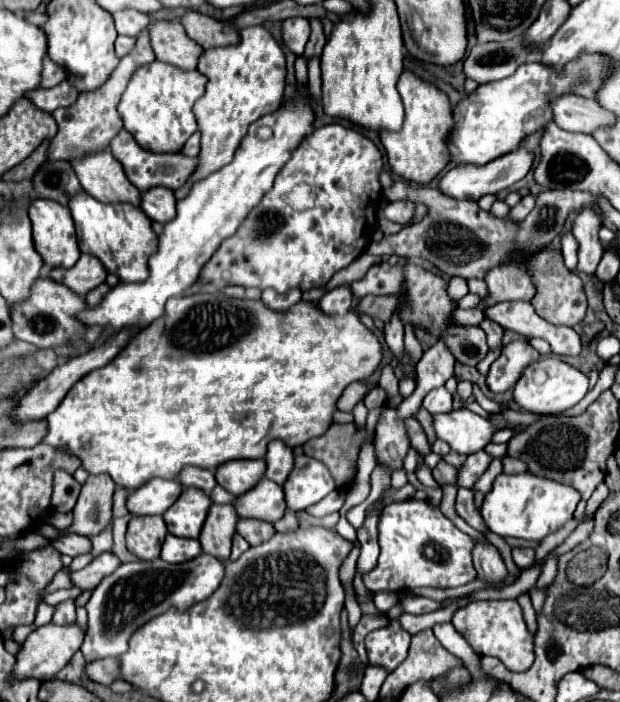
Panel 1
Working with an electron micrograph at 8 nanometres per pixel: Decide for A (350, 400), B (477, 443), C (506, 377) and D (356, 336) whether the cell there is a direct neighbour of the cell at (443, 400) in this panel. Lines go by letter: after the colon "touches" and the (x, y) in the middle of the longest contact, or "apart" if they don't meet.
A: apart
B: touches (443, 413)
C: apart
D: apart

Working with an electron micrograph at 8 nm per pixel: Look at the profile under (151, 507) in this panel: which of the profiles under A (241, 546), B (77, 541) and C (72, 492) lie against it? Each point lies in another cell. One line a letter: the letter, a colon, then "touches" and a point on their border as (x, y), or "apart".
A: apart
B: apart
C: apart

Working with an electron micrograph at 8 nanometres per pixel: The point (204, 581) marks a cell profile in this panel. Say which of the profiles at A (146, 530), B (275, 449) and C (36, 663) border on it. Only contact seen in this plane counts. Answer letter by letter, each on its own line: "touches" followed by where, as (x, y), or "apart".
A: touches (149, 560)
B: apart
C: touches (82, 641)

